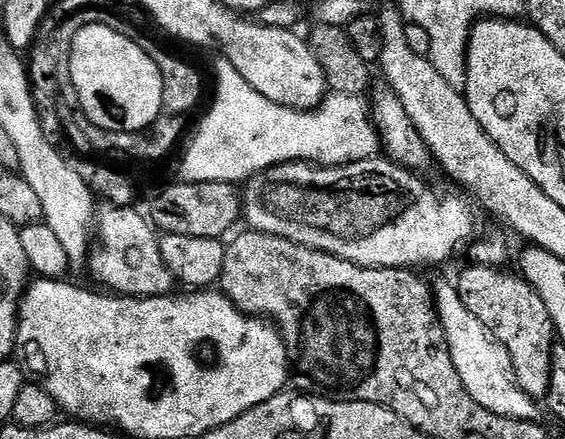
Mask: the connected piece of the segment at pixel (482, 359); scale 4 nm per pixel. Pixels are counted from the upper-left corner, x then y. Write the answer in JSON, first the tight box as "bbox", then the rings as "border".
{"bbox":[434,282,541,422],"border":[[[440,282],[434,286],[436,314],[446,336],[446,344],[450,352],[450,360],[454,360],[454,368],[458,368],[466,392],[477,404],[482,404],[486,412],[494,412],[494,416],[502,416],[510,420],[528,420],[535,422],[541,416],[537,399],[531,398],[516,382],[516,373],[510,360],[510,352],[506,352],[503,344],[493,338],[492,333],[462,304],[462,296],[455,285]]]}

